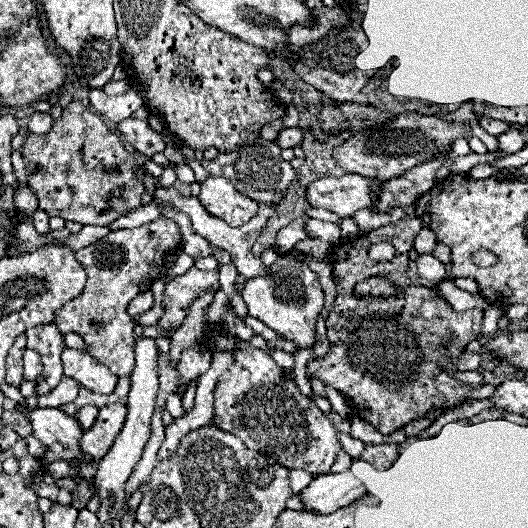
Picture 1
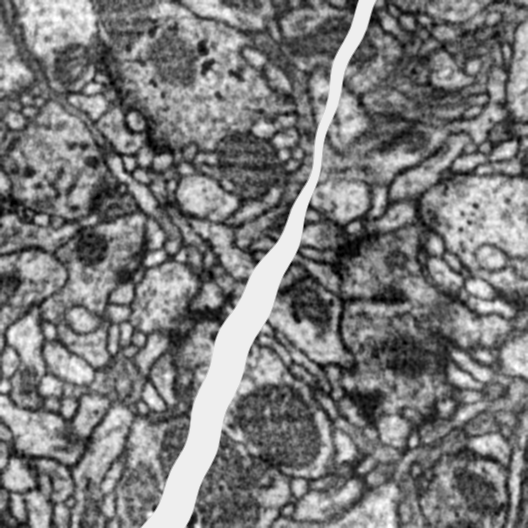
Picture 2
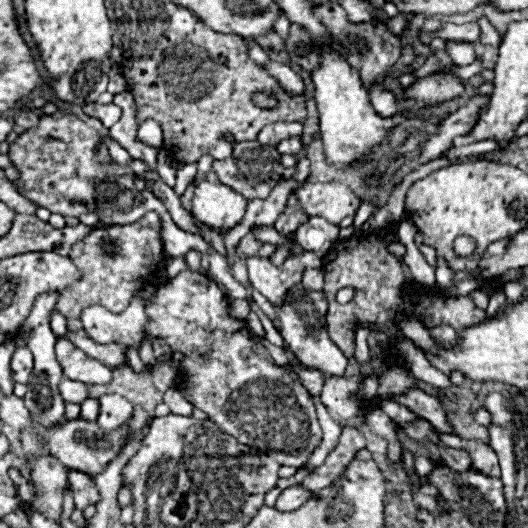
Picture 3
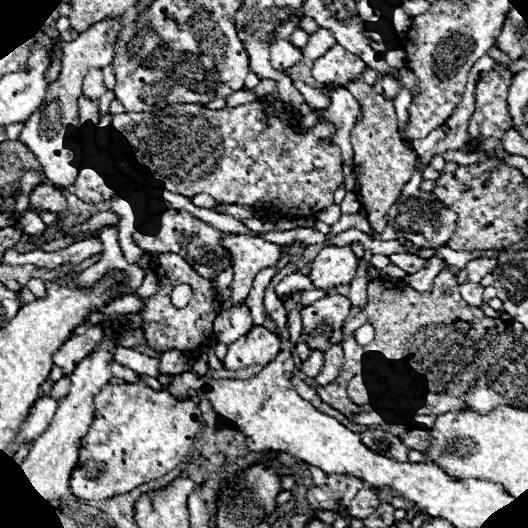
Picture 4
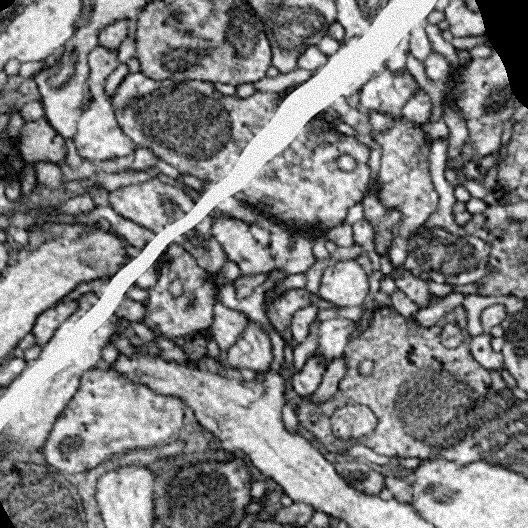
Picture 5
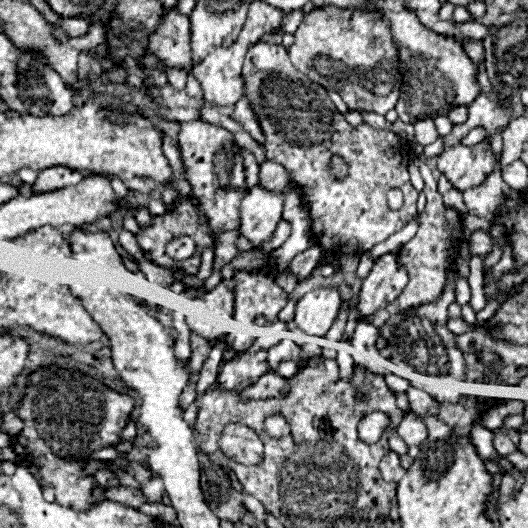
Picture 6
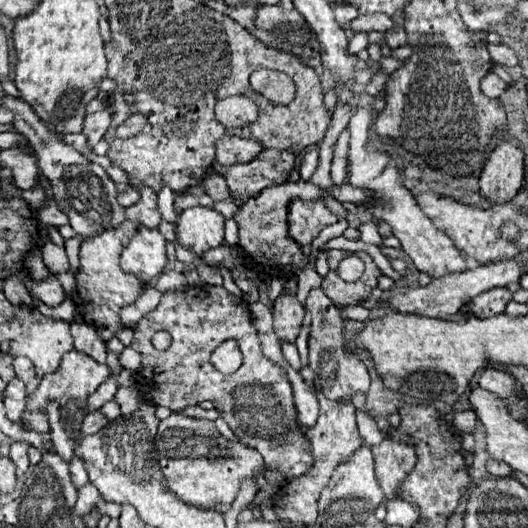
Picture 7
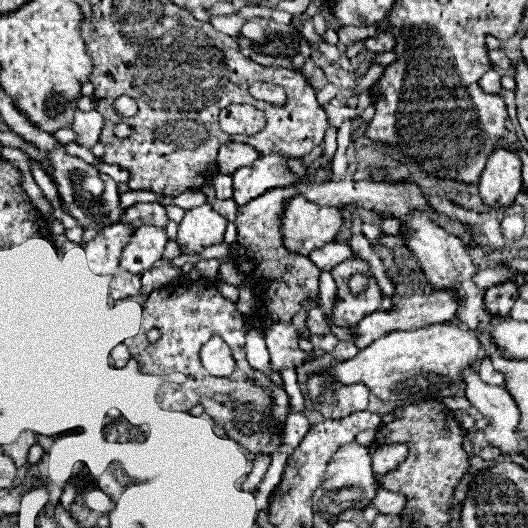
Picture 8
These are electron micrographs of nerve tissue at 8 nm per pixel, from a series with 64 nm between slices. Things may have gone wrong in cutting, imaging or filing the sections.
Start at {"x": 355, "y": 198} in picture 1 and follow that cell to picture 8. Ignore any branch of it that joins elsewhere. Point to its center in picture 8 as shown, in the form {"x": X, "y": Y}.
{"x": 303, "y": 224}

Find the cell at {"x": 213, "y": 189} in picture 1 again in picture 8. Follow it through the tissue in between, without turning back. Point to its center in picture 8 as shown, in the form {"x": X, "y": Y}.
{"x": 202, "y": 227}

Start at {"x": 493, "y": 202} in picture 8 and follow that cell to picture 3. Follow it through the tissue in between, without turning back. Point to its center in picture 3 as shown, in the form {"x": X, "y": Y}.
{"x": 517, "y": 82}

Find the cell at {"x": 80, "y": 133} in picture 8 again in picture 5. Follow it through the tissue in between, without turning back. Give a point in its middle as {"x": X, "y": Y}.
{"x": 492, "y": 315}

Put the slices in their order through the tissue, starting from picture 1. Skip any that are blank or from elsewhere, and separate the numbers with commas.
1, 2, 3, 4, 5, 6, 7, 8

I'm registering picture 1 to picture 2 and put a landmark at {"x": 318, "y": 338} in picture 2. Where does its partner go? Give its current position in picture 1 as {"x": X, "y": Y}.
{"x": 303, "y": 328}

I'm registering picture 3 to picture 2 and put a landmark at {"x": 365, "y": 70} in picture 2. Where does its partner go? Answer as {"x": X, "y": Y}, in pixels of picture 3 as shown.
{"x": 365, "y": 67}

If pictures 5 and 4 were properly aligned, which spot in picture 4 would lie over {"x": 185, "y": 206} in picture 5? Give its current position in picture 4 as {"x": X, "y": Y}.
{"x": 188, "y": 225}

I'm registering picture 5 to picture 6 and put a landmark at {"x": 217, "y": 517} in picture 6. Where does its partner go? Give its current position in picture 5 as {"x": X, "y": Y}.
{"x": 376, "y": 497}

